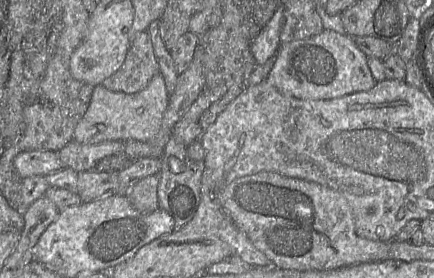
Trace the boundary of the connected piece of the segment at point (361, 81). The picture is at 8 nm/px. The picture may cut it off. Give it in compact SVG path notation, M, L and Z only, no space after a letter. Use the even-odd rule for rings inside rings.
M324 29L321 33L303 40L295 40L281 44L276 61L268 74L266 81L287 96L303 100L326 100L344 95L368 91L374 87L373 78L367 63L368 57L355 44L354 38L333 30Z

